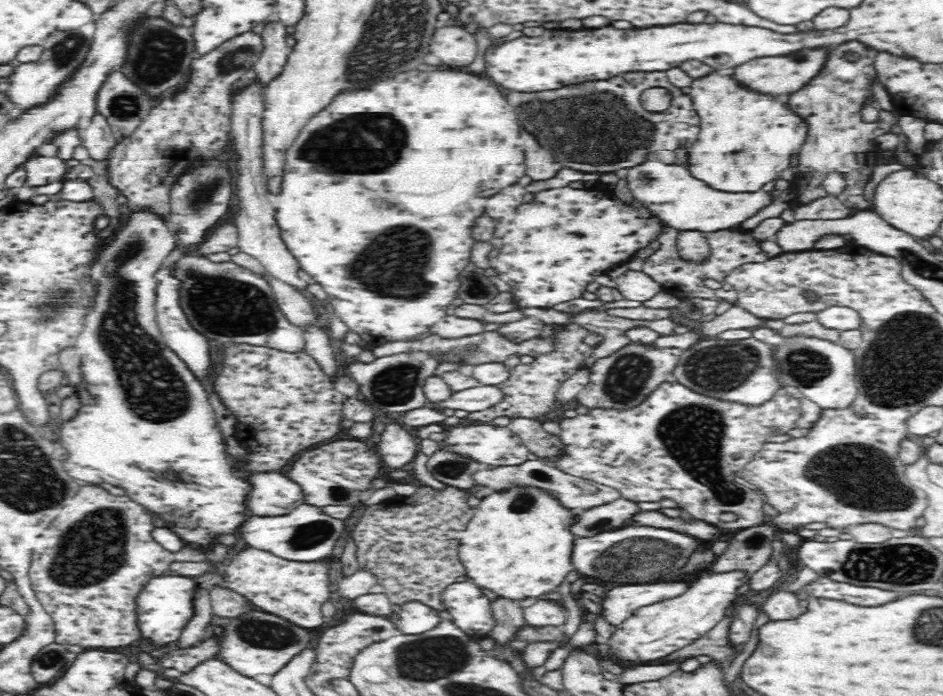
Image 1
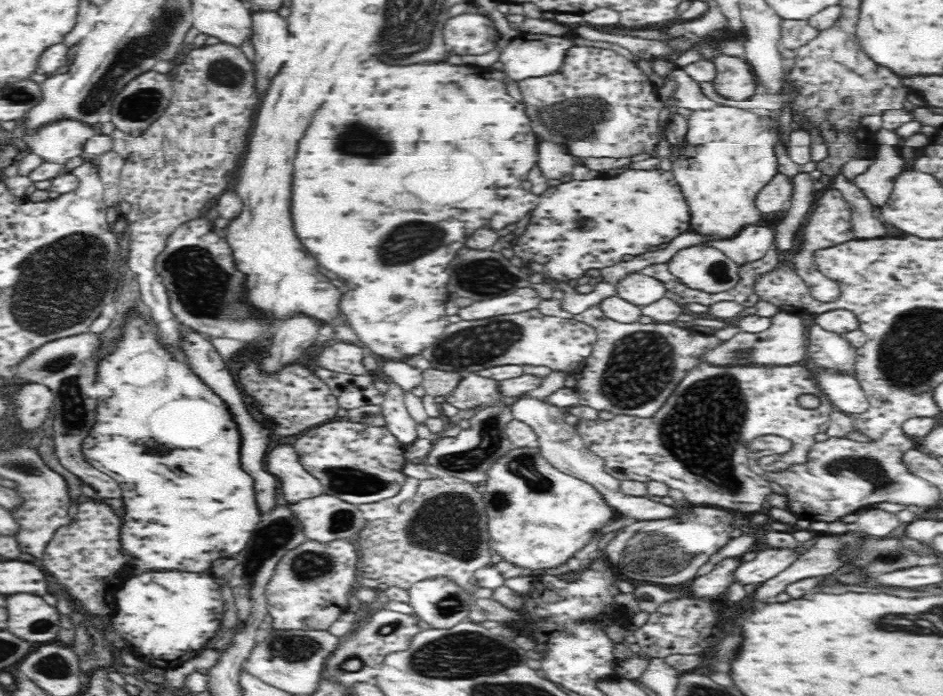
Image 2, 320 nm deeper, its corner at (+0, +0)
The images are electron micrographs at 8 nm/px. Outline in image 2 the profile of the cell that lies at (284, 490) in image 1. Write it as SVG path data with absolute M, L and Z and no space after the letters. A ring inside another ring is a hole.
M278 446L266 456L266 468L278 478L278 490L286 504L296 504L323 494L321 484L304 468L300 468L296 456L292 446Z

